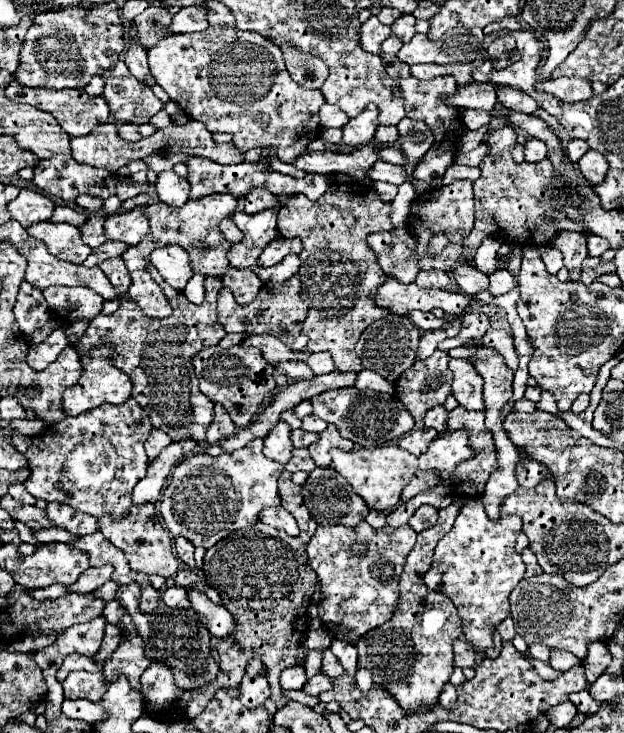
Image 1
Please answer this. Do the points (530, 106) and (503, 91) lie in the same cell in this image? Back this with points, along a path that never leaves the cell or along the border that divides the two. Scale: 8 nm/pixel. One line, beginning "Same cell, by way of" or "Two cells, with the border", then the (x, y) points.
Same cell, by way of (525, 106)

